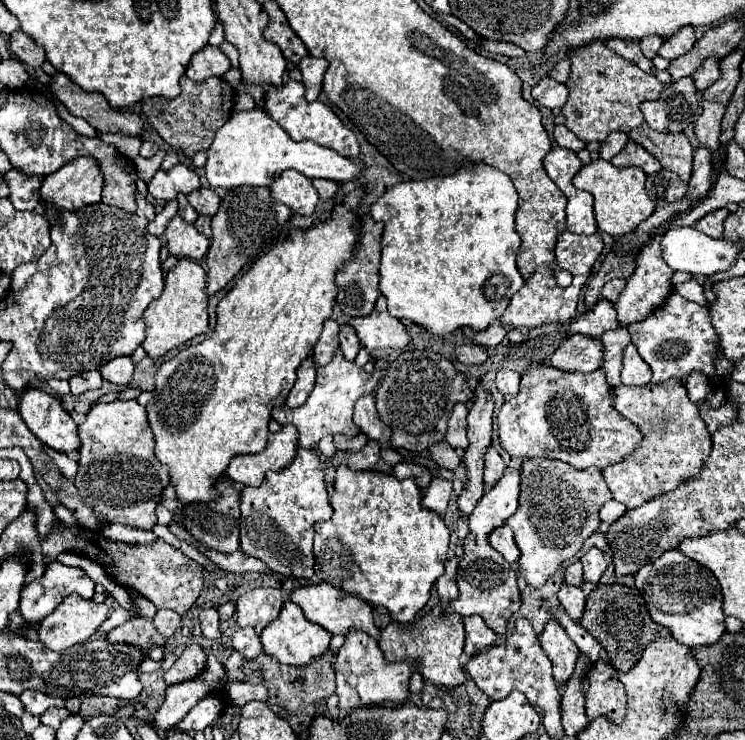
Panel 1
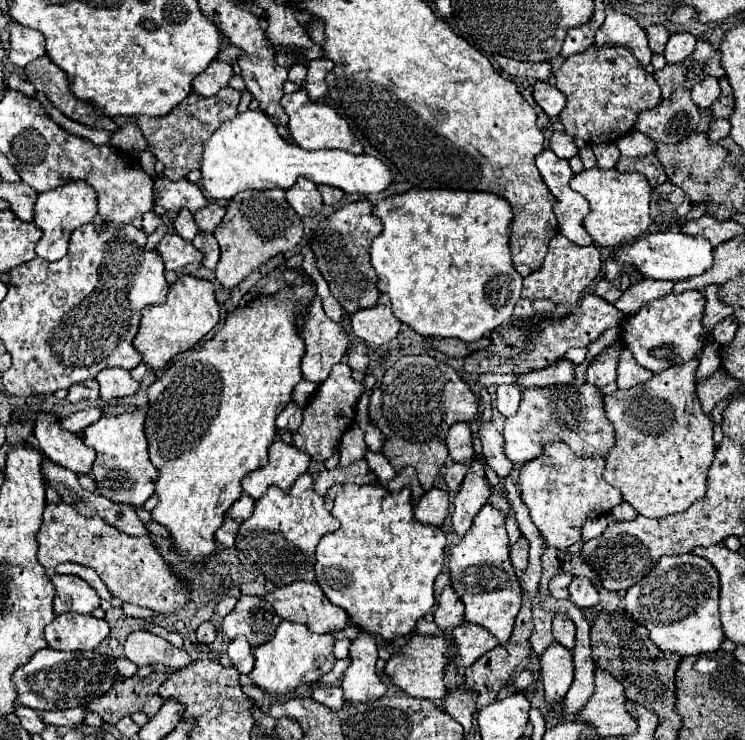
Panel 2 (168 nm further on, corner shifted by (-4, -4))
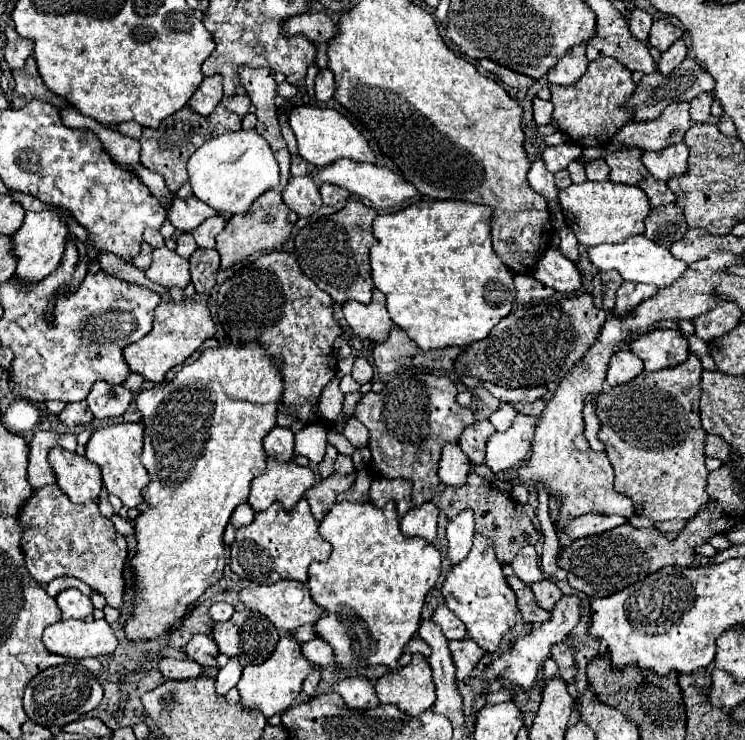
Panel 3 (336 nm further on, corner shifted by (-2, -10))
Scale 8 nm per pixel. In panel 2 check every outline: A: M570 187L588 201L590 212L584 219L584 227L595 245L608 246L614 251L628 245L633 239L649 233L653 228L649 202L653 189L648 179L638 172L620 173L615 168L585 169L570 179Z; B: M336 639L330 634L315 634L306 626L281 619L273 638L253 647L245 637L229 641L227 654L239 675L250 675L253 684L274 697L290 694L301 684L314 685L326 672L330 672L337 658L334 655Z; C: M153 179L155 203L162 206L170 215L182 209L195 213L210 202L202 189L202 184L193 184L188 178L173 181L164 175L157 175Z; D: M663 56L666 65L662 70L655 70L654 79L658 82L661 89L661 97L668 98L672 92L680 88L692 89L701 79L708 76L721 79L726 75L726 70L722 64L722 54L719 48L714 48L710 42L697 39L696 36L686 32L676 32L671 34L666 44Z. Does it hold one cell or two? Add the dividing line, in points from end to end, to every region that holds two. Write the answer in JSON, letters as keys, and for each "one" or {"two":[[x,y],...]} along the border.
{"A":"one","B":{"two":[[254,647],[254,662],[253,668],[249,672],[250,674]]},"C":"one","D":{"two":[[697,39],[693,52],[688,57],[675,63],[666,63]]}}

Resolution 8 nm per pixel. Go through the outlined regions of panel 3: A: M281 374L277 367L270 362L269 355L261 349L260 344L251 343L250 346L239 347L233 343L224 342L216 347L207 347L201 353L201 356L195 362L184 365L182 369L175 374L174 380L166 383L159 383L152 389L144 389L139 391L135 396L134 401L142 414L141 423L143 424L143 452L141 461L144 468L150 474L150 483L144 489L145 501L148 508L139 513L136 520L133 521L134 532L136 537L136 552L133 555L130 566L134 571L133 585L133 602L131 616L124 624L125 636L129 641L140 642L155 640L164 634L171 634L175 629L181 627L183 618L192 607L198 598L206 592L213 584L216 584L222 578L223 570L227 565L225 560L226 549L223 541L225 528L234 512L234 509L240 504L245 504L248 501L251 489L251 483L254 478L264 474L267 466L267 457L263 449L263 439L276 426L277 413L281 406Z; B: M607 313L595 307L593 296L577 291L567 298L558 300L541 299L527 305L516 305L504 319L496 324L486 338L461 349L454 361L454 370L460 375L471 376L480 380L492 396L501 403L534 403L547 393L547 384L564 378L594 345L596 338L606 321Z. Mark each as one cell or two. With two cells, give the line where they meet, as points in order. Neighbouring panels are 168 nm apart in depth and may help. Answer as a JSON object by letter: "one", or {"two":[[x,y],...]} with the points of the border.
{"A":"one","B":{"two":[[482,384],[488,381],[492,384],[506,387],[545,385]]}}

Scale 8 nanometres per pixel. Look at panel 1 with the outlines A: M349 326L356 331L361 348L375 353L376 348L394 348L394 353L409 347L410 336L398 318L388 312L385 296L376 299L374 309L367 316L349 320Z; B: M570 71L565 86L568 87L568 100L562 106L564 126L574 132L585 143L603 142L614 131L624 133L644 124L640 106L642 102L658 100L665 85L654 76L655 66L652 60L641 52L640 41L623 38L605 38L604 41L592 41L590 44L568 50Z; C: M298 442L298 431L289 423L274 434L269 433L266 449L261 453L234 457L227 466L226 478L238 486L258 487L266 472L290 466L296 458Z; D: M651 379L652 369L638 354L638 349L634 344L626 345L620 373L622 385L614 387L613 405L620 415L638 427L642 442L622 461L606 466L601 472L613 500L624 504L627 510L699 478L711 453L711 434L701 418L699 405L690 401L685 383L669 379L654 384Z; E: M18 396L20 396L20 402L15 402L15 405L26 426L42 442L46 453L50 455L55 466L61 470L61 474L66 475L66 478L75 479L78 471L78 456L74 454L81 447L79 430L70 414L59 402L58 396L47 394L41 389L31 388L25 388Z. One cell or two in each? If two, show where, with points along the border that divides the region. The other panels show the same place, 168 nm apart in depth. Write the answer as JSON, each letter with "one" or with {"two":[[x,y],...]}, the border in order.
{"A":"one","B":{"two":[[602,41],[626,60],[632,61],[640,68],[652,73]]},"C":"one","D":{"two":[[650,381],[636,386],[622,385]]},"E":{"two":[[45,447],[59,450],[73,455]]}}

